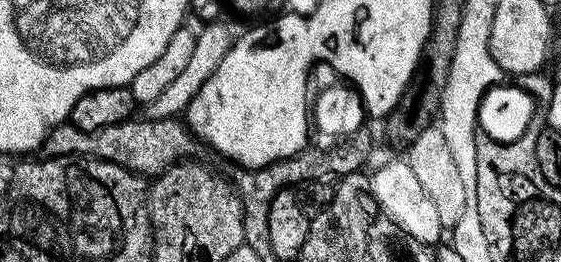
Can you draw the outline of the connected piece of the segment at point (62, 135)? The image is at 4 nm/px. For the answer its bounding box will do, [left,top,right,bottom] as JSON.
[41,117,201,178]

